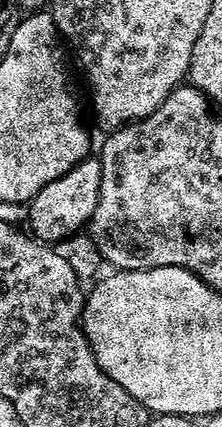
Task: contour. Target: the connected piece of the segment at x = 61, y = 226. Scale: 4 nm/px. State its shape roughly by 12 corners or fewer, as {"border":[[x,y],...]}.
{"border":[[88,157],[29,204],[30,234],[62,244],[90,224],[102,162]]}

